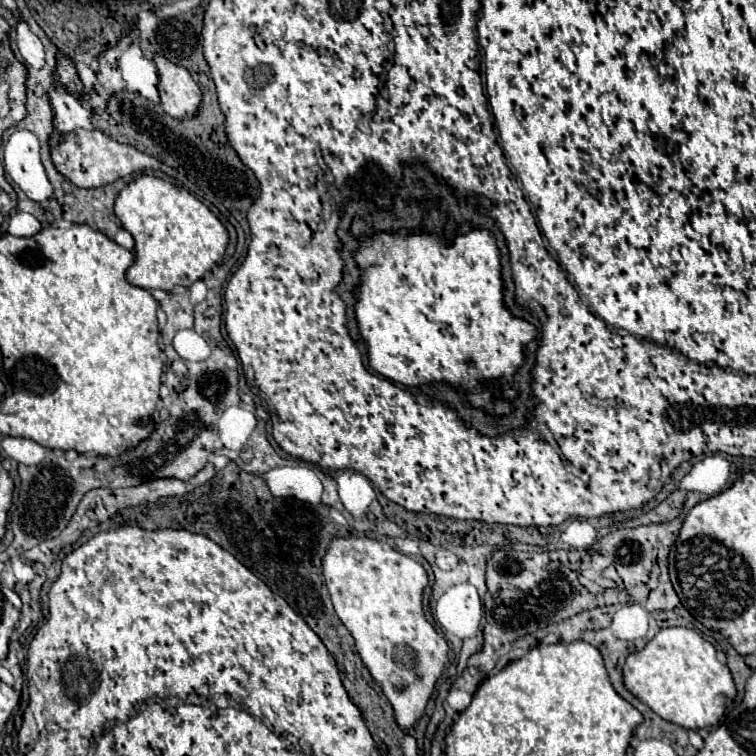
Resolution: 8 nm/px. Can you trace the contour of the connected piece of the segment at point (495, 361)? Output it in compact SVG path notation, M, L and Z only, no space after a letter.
M356 218L352 224L354 234L362 238L362 248L356 252L358 266L364 270L362 284L358 286L356 318L360 334L368 344L370 366L384 378L418 386L426 382L450 382L456 388L466 390L470 404L484 408L492 414L510 412L510 402L492 402L490 390L482 386L482 380L498 380L506 398L514 398L510 382L514 370L524 362L524 344L538 336L536 328L526 320L516 320L502 302L502 278L500 278L500 250L494 236L488 230L470 230L462 226L458 238L446 246L438 236L430 234L378 234L374 238L362 236L366 224Z

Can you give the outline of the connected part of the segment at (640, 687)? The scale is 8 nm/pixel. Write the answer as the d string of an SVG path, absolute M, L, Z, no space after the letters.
M664 628L642 650L630 654L624 664L624 684L658 716L678 726L684 726L686 730L718 726L722 714L736 698L736 686L728 666L716 658L716 648L690 628Z

